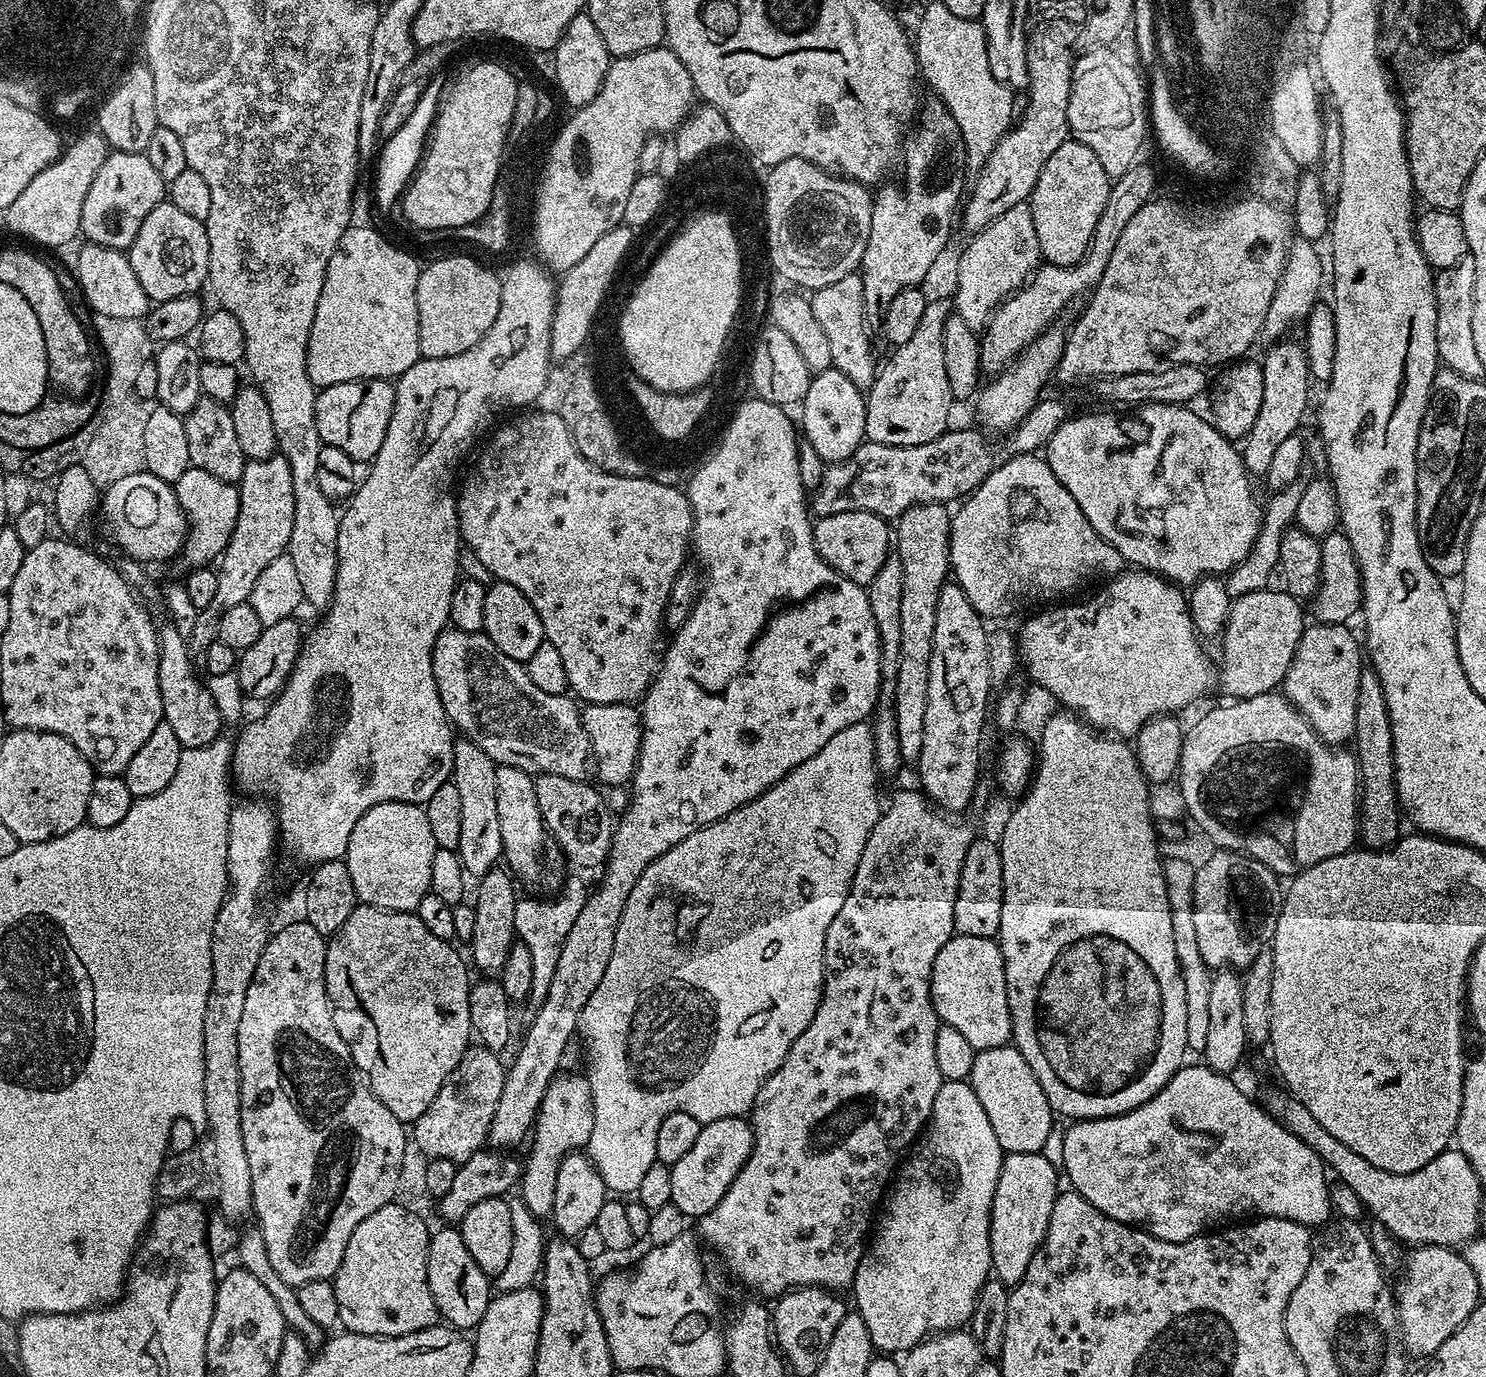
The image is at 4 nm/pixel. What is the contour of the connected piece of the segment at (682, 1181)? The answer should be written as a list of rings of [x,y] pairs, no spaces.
[[[744,1116],[718,1118],[703,1125],[698,1134],[698,1142],[694,1142],[688,1153],[682,1154],[682,1158],[671,1165],[671,1204],[678,1206],[678,1210],[682,1210],[682,1214],[689,1218],[710,1214],[710,1210],[714,1210],[714,1206],[722,1202],[726,1190],[730,1190],[734,1178],[738,1178],[742,1166],[746,1166],[753,1143],[752,1126]]]

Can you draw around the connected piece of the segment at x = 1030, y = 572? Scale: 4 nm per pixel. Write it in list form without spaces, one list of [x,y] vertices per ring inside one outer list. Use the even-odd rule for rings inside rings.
[[[1039,455],[1009,456],[1002,466],[995,468],[977,486],[975,492],[971,493],[963,501],[963,504],[964,508],[958,509],[952,516],[952,533],[950,534],[952,566],[950,572],[954,577],[955,583],[959,584],[961,590],[966,594],[966,598],[970,598],[970,606],[974,606],[974,610],[981,618],[989,618],[988,616],[1012,616],[1019,608],[1026,607],[1031,600],[1055,601],[1052,600],[1055,596],[1064,596],[1067,592],[1072,592],[1075,588],[1082,587],[1087,580],[1094,579],[1099,572],[1104,575],[1104,578],[1111,578],[1125,567],[1126,561],[1118,554],[1118,550],[1114,550],[1114,546],[1106,543],[1098,534],[1098,530],[1094,530],[1094,526],[1090,526],[1086,514],[1082,514],[1082,510],[1078,506],[1078,502],[1074,502],[1070,490],[1066,490],[1066,486],[1062,486],[1062,482],[1058,482],[1054,470],[1050,470],[1047,459],[1041,458]]]

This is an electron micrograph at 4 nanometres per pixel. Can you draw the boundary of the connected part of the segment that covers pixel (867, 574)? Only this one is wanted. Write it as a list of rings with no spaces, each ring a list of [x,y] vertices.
[[[843,512],[821,516],[815,521],[812,537],[820,556],[834,570],[838,570],[855,584],[867,586],[882,570],[890,555],[890,524],[875,512]]]

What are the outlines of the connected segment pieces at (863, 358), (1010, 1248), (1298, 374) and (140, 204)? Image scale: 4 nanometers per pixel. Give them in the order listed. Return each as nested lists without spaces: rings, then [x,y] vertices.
[[[858,274],[841,278],[839,282],[830,282],[830,286],[822,286],[811,293],[814,318],[822,322],[822,331],[830,345],[832,367],[837,368],[854,386],[861,390],[872,387],[878,371],[878,360],[872,353],[872,336],[868,333],[869,321],[864,315],[862,302],[862,278]]]
[[[1043,1151],[1007,1153],[998,1178],[990,1222],[992,1272],[995,1279],[1009,1286],[1015,1286],[1026,1274],[1030,1258],[1034,1258],[1044,1241],[1050,1222],[1050,1210],[1054,1210],[1054,1202],[1058,1195],[1058,1168],[1044,1155]]]
[[[1280,342],[1273,348],[1261,365],[1264,378],[1264,393],[1258,417],[1244,438],[1241,456],[1249,475],[1256,478],[1265,477],[1274,460],[1274,453],[1286,442],[1287,438],[1299,431],[1299,424],[1308,404],[1308,360],[1305,358],[1303,347],[1290,342]]]
[[[109,151],[82,202],[79,235],[90,244],[127,250],[138,238],[138,230],[142,230],[150,210],[161,204],[165,196],[166,182],[143,152]]]

